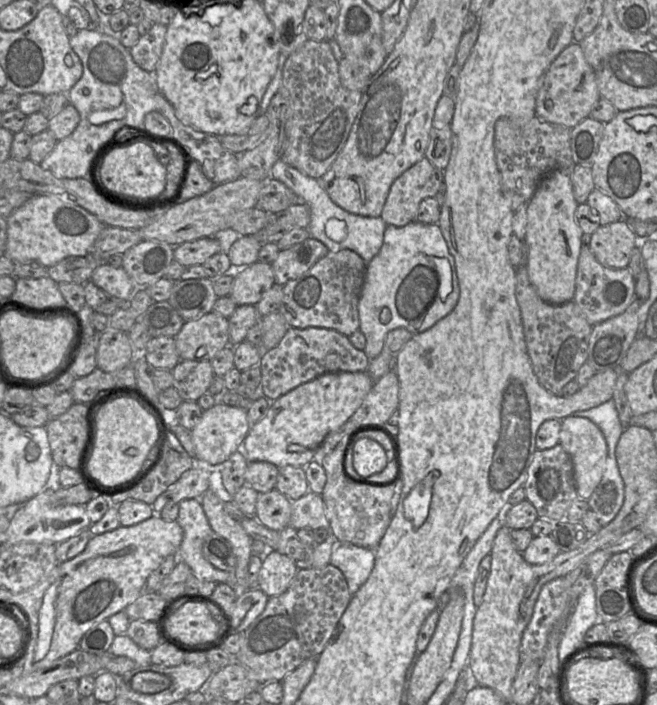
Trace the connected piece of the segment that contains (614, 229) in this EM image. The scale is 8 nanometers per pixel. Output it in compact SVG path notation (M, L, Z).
M625 219L601 225L591 235L589 247L596 259L605 267L622 269L628 267L639 238Z

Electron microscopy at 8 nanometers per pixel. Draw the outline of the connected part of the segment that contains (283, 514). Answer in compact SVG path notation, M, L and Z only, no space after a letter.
M273 489L267 493L259 493L256 502L255 518L267 528L284 531L289 527L292 501Z

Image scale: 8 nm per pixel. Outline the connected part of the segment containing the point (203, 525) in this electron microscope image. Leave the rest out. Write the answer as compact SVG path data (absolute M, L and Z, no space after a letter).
M189 499L180 502L176 521L183 530L183 539L176 554L178 560L186 563L198 579L232 585L234 573L214 567L202 554L203 543L213 530L201 500Z

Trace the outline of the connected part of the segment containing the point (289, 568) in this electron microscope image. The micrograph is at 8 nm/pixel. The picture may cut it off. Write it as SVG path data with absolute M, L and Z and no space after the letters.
M277 550L269 551L262 559L259 586L269 598L284 593L298 572L294 561Z

